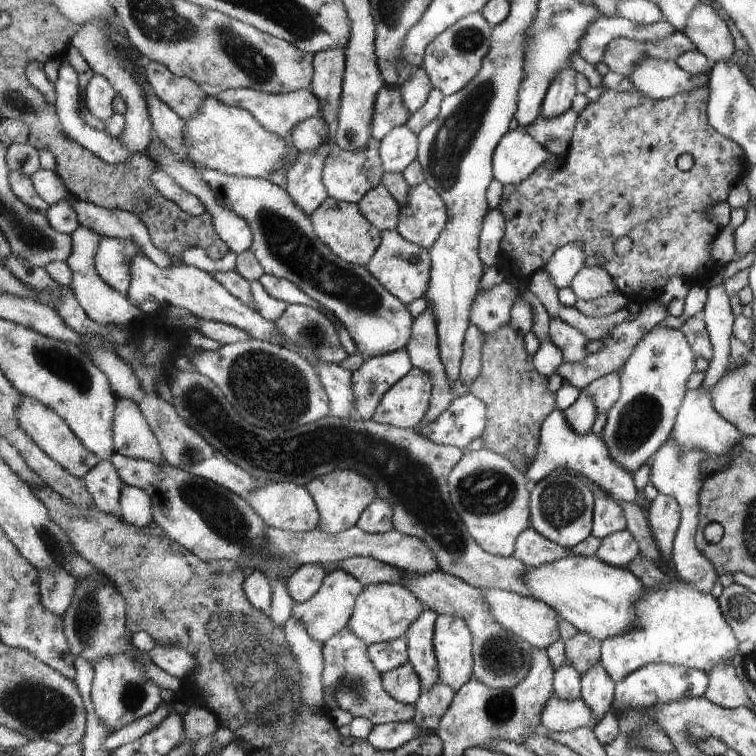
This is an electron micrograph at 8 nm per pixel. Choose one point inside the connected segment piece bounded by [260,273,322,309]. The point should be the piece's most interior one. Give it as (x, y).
(281, 288)

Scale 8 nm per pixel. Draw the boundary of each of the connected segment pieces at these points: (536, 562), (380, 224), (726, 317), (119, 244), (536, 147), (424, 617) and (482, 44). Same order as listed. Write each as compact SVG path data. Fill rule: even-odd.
M533 525L529 526L517 539L516 548L514 557L521 559L521 562L525 562L527 566L533 568L547 566L561 558L573 556L571 548L565 548L565 546L545 538L545 535L537 532Z
M383 184L371 190L358 204L361 214L369 219L380 231L392 231L398 228L401 206Z
M722 282L706 289L706 302L700 315L705 325L712 355L699 388L707 390L709 394L711 388L717 384L717 380L726 373L730 351L729 338L732 335L732 322L735 317L731 312Z
M101 236L96 256L97 272L109 286L127 295L131 288L131 260L139 256L144 255L136 242Z
M519 127L505 134L495 148L493 176L503 185L516 185L545 162L555 162L562 166L563 154L551 154L531 134Z
M425 609L425 612L411 624L408 642L408 653L413 668L420 674L423 691L433 690L441 680L440 668L434 647L435 624L438 612Z
M481 12L462 18L435 38L428 46L424 58L424 67L434 88L441 90L447 97L467 87L481 72L484 60L491 50L492 30L492 24Z

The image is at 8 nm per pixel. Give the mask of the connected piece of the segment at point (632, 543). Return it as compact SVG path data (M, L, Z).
M626 528L602 538L595 554L597 558L601 559L601 562L625 569L625 566L629 566L629 562L635 561L640 556L639 544L636 542L635 536L629 534Z

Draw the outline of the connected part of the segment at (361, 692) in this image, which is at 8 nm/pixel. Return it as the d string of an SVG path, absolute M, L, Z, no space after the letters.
M349 628L341 630L323 647L325 672L323 684L327 694L335 698L339 709L349 710L355 717L365 717L375 726L398 722L413 722L416 716L415 705L405 705L385 690L384 675L369 658L368 644L357 638Z

